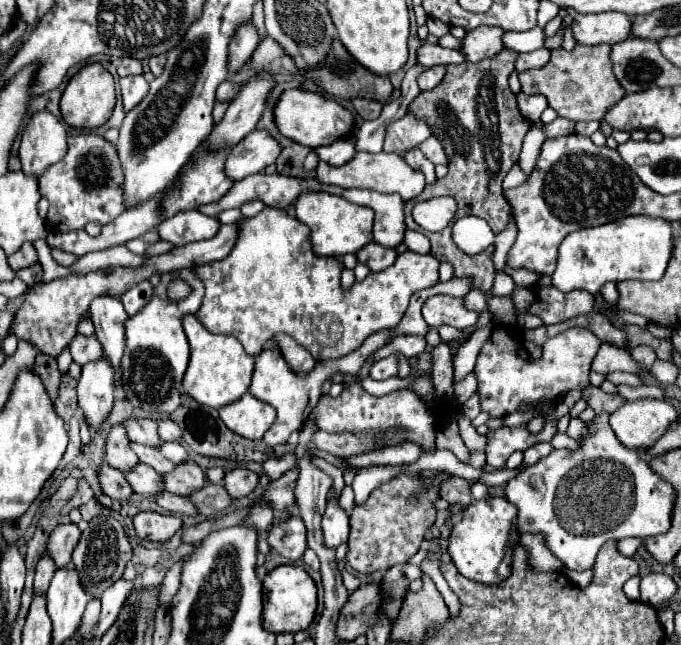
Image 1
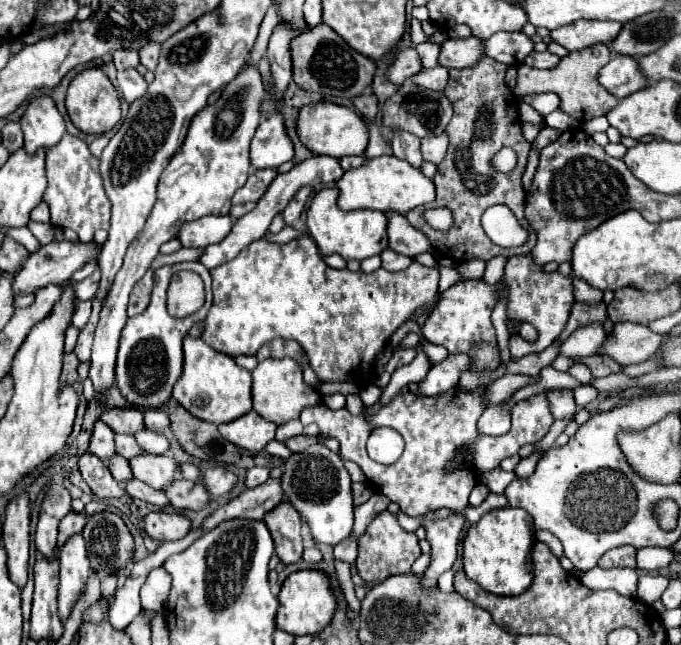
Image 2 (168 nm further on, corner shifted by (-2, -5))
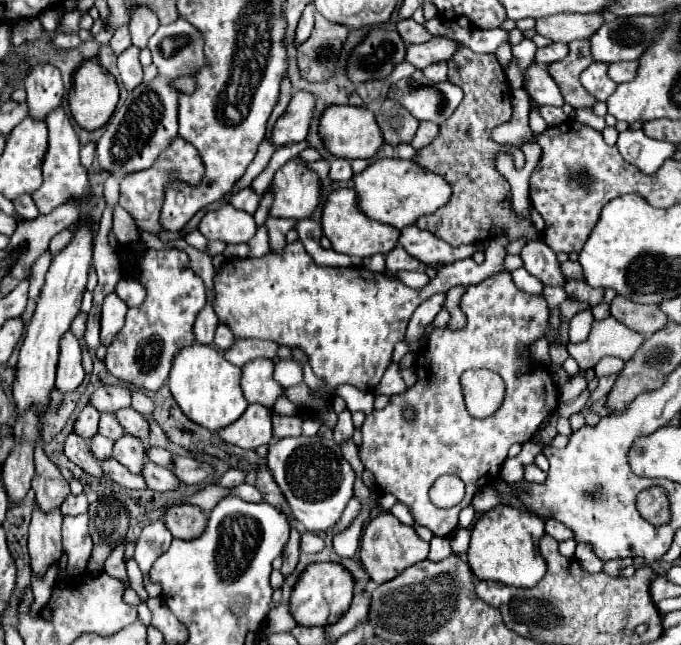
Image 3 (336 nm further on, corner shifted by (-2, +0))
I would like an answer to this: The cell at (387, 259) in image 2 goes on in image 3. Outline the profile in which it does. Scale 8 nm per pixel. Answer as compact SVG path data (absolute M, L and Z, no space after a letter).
M398 245L394 251L390 251L386 255L386 267L390 271L402 271L402 269L420 269L420 261L414 259L412 255L408 255L402 245Z

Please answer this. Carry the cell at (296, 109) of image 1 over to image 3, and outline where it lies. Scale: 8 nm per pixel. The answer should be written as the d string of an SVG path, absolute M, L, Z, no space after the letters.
M332 105L324 111L320 119L320 135L324 139L326 149L334 157L344 159L372 159L376 157L378 149L384 145L380 127L376 125L374 113L368 107L354 107L354 105Z

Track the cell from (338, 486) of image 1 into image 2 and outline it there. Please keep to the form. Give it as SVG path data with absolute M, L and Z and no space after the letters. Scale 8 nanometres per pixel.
M275 439L269 442L265 449L269 454L281 457L283 459L287 459L293 455L293 452L288 449L284 443L278 442Z

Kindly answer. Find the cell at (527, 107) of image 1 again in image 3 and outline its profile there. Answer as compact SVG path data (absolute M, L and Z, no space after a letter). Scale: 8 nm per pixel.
M536 59L532 61L532 65L526 69L524 75L524 89L538 105L556 105L556 107L564 105L562 93L552 75L548 73L546 63L538 63Z

